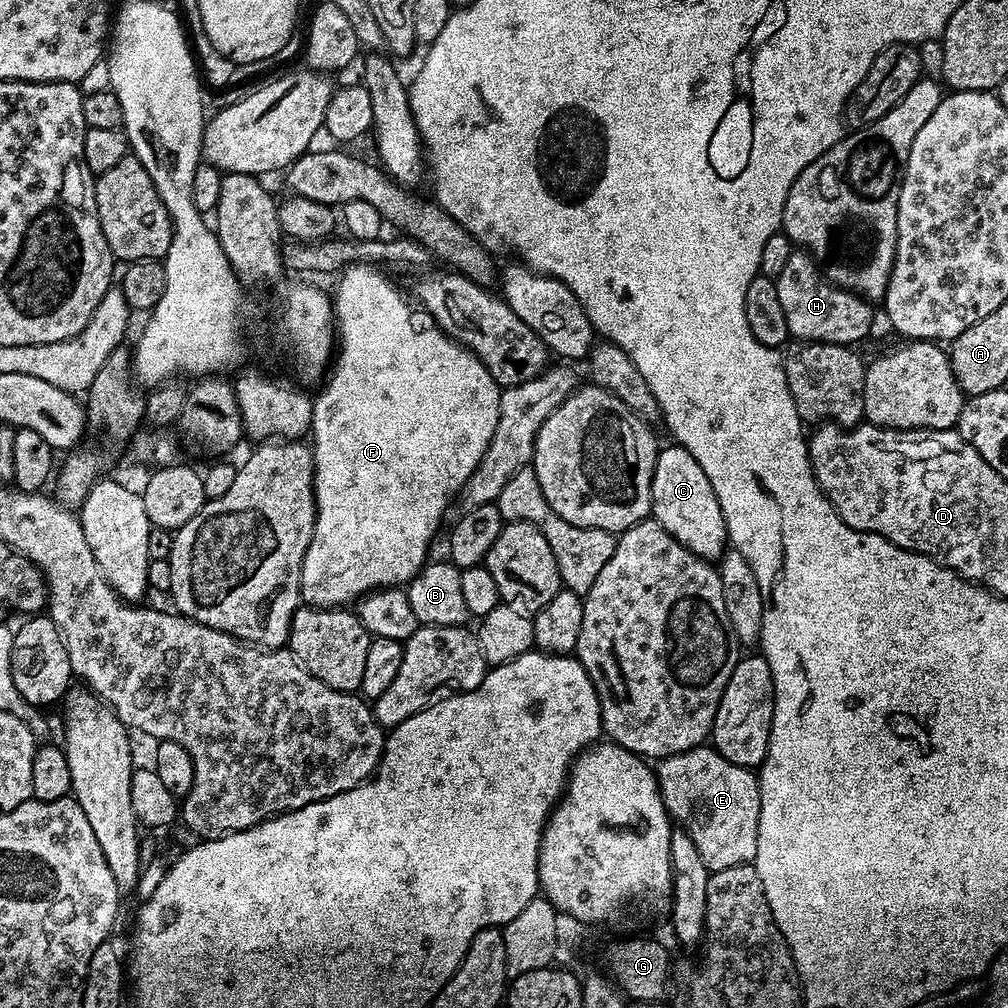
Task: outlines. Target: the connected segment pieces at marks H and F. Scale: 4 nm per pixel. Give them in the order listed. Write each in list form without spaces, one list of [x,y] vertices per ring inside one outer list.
[[[803,250],[792,251],[782,274],[774,279],[778,298],[782,301],[782,310],[786,314],[789,337],[796,339],[797,336],[797,341],[800,342],[849,346],[859,345],[859,340],[867,338],[868,331],[872,328],[873,305],[830,283],[809,253]]]
[[[354,264],[344,269],[339,277],[340,285],[334,292],[334,319],[338,337],[338,351],[334,363],[323,381],[324,389],[320,397],[315,397],[312,406],[312,426],[310,429],[310,447],[316,463],[314,470],[314,494],[316,495],[316,522],[310,546],[304,555],[302,569],[302,600],[313,608],[339,608],[359,601],[378,588],[404,586],[415,578],[424,567],[428,556],[428,543],[436,536],[448,507],[460,495],[466,486],[470,474],[482,462],[494,430],[498,430],[500,413],[500,385],[494,382],[488,367],[468,348],[463,348],[458,341],[445,334],[434,322],[434,318],[423,308],[417,306],[407,295],[396,289],[396,284],[388,280],[387,271],[375,264]]]

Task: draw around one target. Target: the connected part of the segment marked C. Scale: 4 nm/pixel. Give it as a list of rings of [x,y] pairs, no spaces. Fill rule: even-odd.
[[[661,447],[656,454],[652,475],[651,515],[674,539],[682,542],[686,550],[703,560],[718,562],[724,557],[730,541],[722,506],[718,506],[718,498],[714,494],[714,486],[710,486],[710,478],[702,474],[702,466],[694,462],[686,449],[671,447]]]

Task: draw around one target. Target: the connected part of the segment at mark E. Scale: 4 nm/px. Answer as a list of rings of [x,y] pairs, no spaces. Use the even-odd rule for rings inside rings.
[[[699,746],[661,759],[658,779],[660,797],[669,817],[693,840],[709,873],[755,861],[760,782],[753,769],[722,758],[711,746]]]

